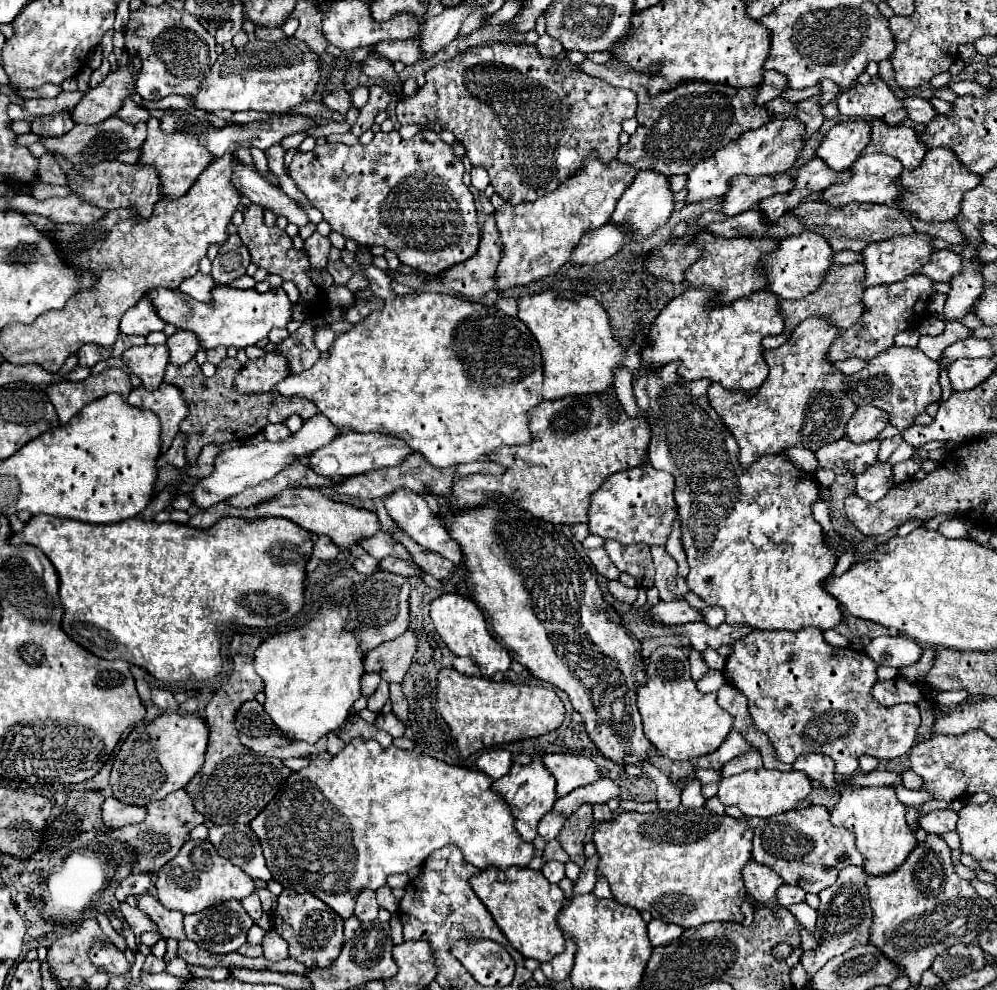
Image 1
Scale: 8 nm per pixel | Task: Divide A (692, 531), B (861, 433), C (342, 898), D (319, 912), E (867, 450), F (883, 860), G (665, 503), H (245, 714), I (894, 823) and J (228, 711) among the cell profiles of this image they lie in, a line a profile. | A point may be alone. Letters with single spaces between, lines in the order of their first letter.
A
B
C
D
E
F I
G
H
J

